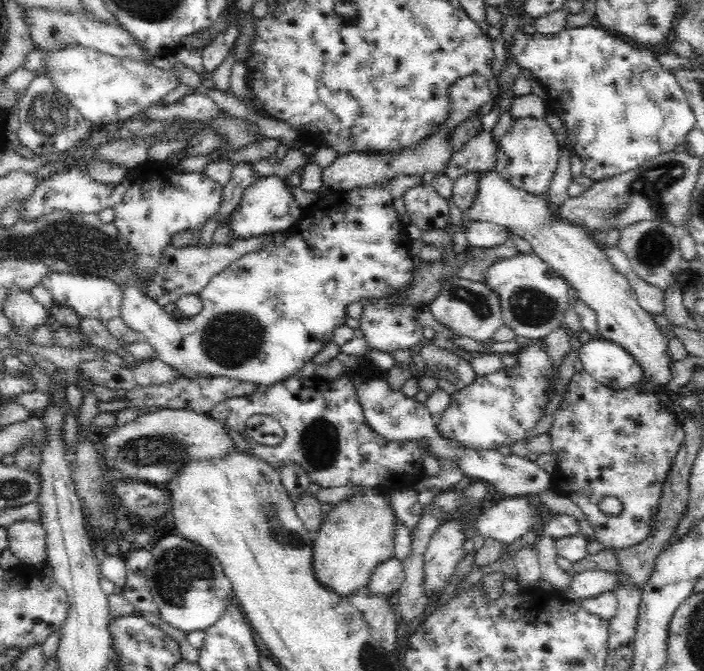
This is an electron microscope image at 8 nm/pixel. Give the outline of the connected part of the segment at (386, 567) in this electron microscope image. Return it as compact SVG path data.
M392 556L372 572L367 585L367 593L376 598L394 599L403 581L404 572L401 561Z

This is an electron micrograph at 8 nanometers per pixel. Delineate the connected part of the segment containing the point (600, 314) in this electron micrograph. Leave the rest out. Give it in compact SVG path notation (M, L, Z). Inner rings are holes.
M493 172L480 174L478 180L479 192L476 194L474 204L466 210L464 214L466 219L463 219L462 224L473 222L473 220L490 221L506 228L506 230L515 232L518 236L527 240L533 251L549 265L549 268L556 270L565 282L571 284L576 289L578 298L595 312L598 337L608 338L608 340L619 344L636 358L637 362L640 362L641 368L644 368L643 378L646 381L654 380L658 384L666 384L668 378L670 378L668 358L666 358L666 336L652 320L651 314L641 308L630 281L620 271L616 270L616 267L607 259L605 252L600 250L600 246L592 242L592 238L588 238L589 233L587 230L584 228L580 230L578 225L560 221L552 213L553 208L550 207L543 196L520 190Z

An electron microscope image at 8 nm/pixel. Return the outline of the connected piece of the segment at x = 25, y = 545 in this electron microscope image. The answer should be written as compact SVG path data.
M19 521L6 528L7 548L21 564L35 567L47 563L47 541L39 522Z

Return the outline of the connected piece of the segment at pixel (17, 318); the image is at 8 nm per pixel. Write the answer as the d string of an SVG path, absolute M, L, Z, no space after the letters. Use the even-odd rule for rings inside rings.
M14 290L6 294L5 306L2 312L12 324L22 329L31 329L33 326L46 323L49 311L38 302L28 290Z

